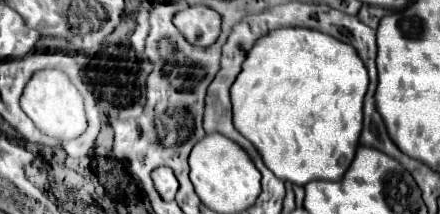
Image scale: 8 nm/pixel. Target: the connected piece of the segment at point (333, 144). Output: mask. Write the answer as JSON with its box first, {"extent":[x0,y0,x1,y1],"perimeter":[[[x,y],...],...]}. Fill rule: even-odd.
{"extent":[231,27,367,185],"perimeter":[[[281,27],[257,39],[231,85],[235,129],[255,145],[265,165],[279,179],[295,185],[305,185],[313,179],[339,181],[349,169],[359,145],[367,85],[367,69],[349,43],[315,29]]]}

